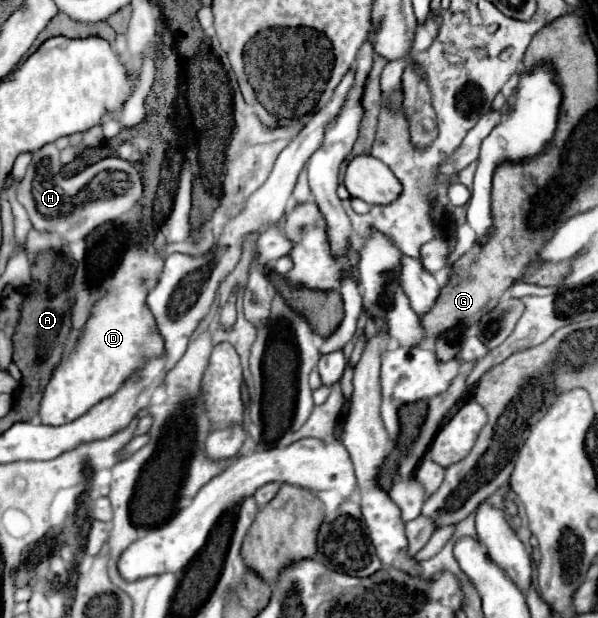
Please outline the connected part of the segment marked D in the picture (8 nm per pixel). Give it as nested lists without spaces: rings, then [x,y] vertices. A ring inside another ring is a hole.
[[[130,246],[118,264],[118,292],[108,292],[94,310],[78,344],[54,370],[40,404],[40,420],[48,426],[62,426],[86,414],[94,404],[112,396],[122,382],[134,374],[146,356],[162,354],[162,340],[154,332],[154,318],[146,308],[146,294],[154,288],[164,260],[140,246]]]

